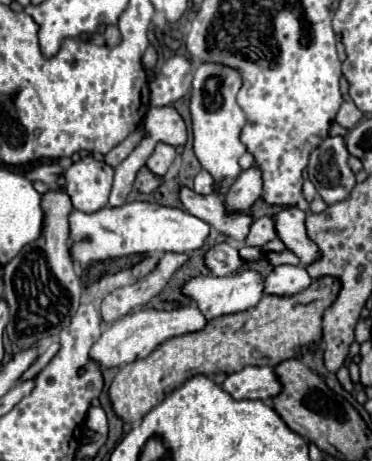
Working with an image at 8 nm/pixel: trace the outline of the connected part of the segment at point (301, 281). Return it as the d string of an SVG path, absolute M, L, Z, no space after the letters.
M278 265L266 277L264 291L270 295L296 295L312 283L304 265Z

